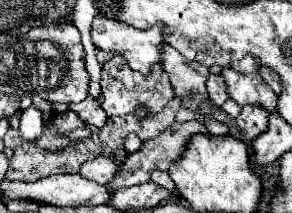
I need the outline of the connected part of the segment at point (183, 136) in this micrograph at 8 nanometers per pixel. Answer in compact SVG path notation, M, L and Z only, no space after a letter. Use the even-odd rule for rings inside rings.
M187 121L187 123L173 123L169 129L165 129L159 137L155 139L147 139L143 141L141 149L137 153L131 153L127 155L123 167L121 167L121 173L117 173L117 177L109 183L109 187L113 189L121 189L121 187L131 187L131 185L141 185L141 183L147 183L151 179L151 173L155 169L161 169L161 171L169 171L169 167L181 159L181 155L185 153L187 149L187 143L193 135L207 135L211 137L211 133L207 131L207 127L203 127L199 121Z

